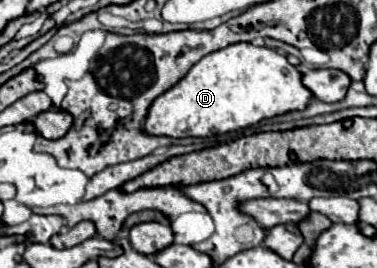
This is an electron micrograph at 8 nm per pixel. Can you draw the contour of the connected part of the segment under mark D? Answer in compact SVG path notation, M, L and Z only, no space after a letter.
M237 42L227 48L215 50L207 56L203 56L197 64L191 66L191 70L167 92L157 96L153 104L149 106L147 118L143 122L143 130L147 134L155 136L173 136L173 138L185 138L185 136L211 136L211 134L225 134L233 132L251 124L257 124L265 118L273 118L279 114L285 114L289 110L303 110L313 94L305 86L301 86L301 72L297 72L295 66L287 62L285 56L277 54L271 48L257 48L247 42Z

